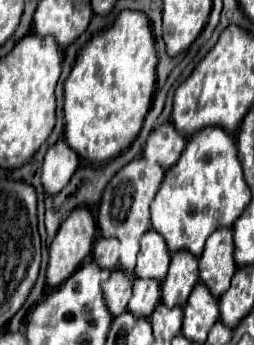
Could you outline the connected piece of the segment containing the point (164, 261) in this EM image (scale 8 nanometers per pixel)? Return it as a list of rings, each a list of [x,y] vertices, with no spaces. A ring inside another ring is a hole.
[[[148,229],[144,237],[140,239],[140,253],[138,253],[138,263],[136,263],[136,277],[152,277],[162,281],[166,277],[170,263],[170,251],[154,229]]]

